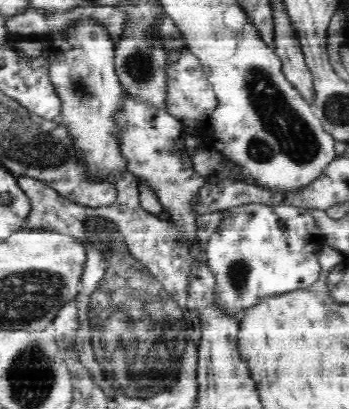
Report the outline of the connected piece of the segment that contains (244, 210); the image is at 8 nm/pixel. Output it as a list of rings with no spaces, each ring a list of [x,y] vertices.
[[[239,203],[239,206],[223,207],[223,210],[215,213],[218,220],[204,248],[208,259],[206,266],[214,279],[212,305],[221,317],[241,323],[246,314],[259,308],[265,299],[307,289],[319,281],[321,267],[317,262],[317,253],[324,243],[324,238],[308,208],[289,203]]]

